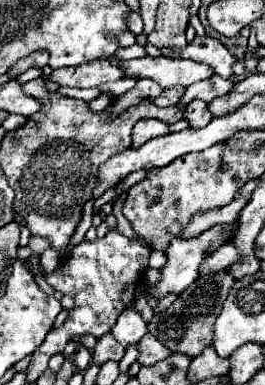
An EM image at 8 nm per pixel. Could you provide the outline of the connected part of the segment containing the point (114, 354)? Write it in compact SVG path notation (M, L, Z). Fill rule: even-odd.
M107 332L103 338L97 340L97 346L93 350L93 362L95 364L103 364L107 360L121 360L125 354L125 346L121 346L111 332Z

